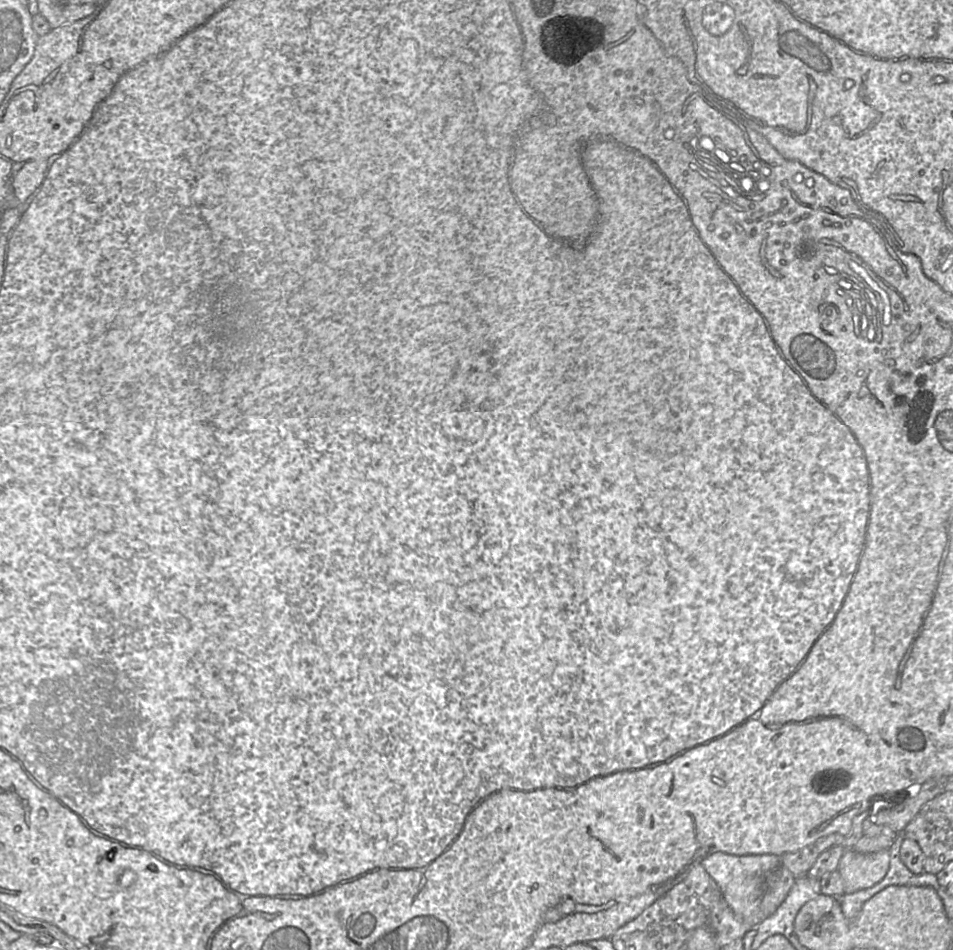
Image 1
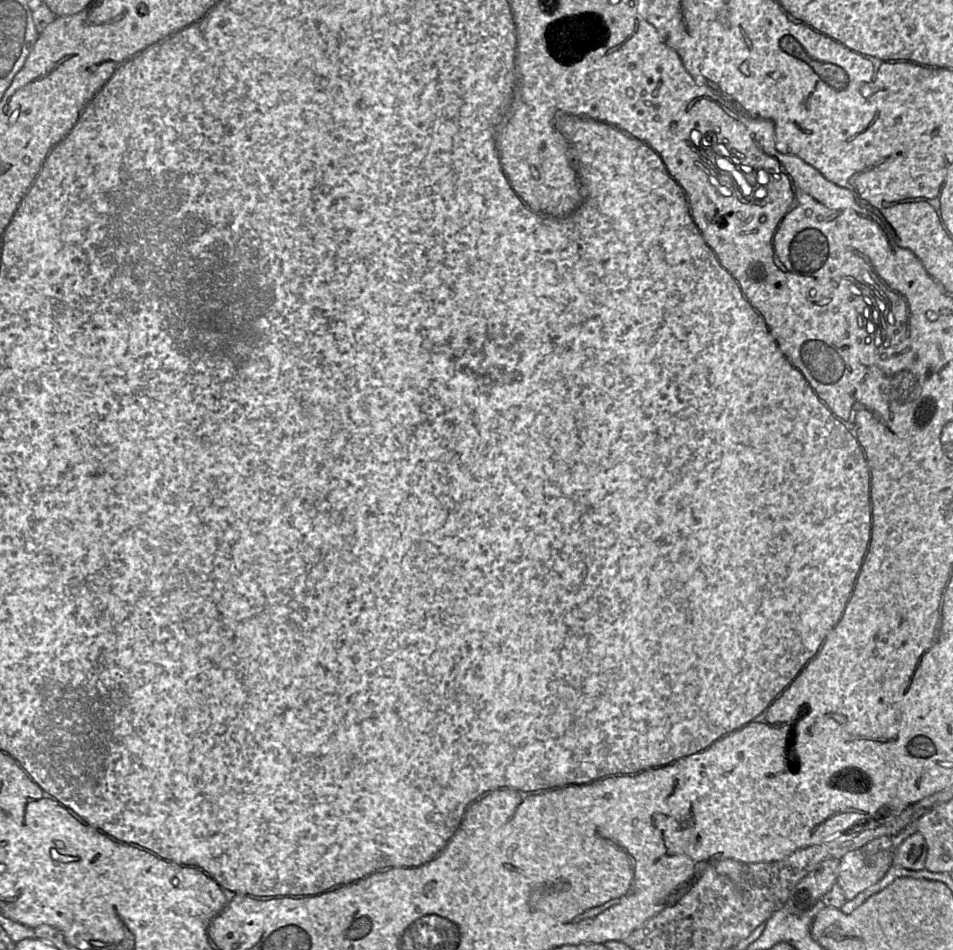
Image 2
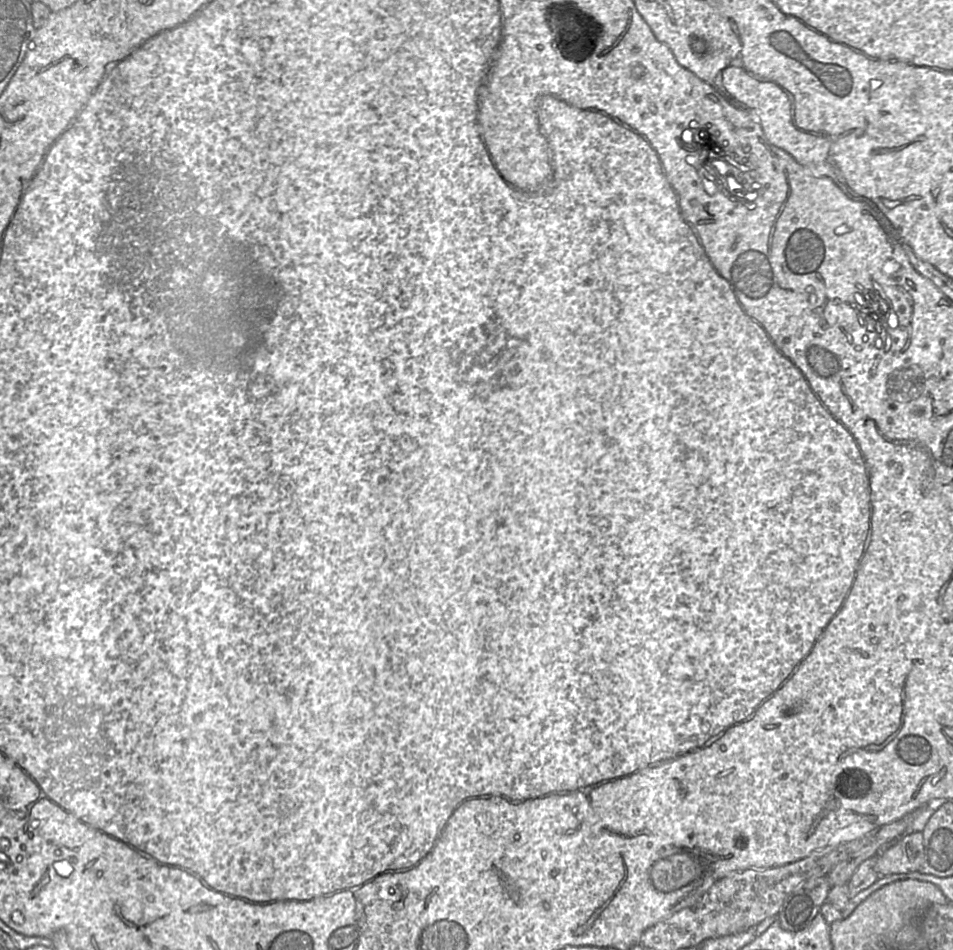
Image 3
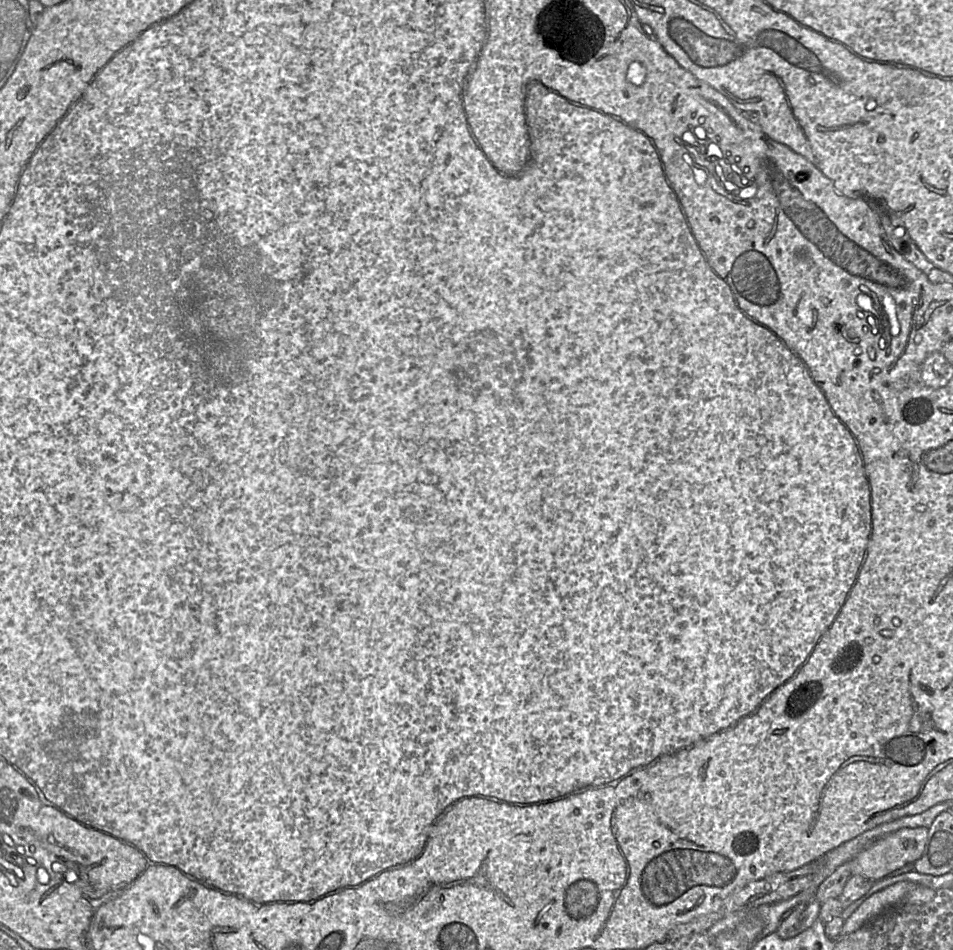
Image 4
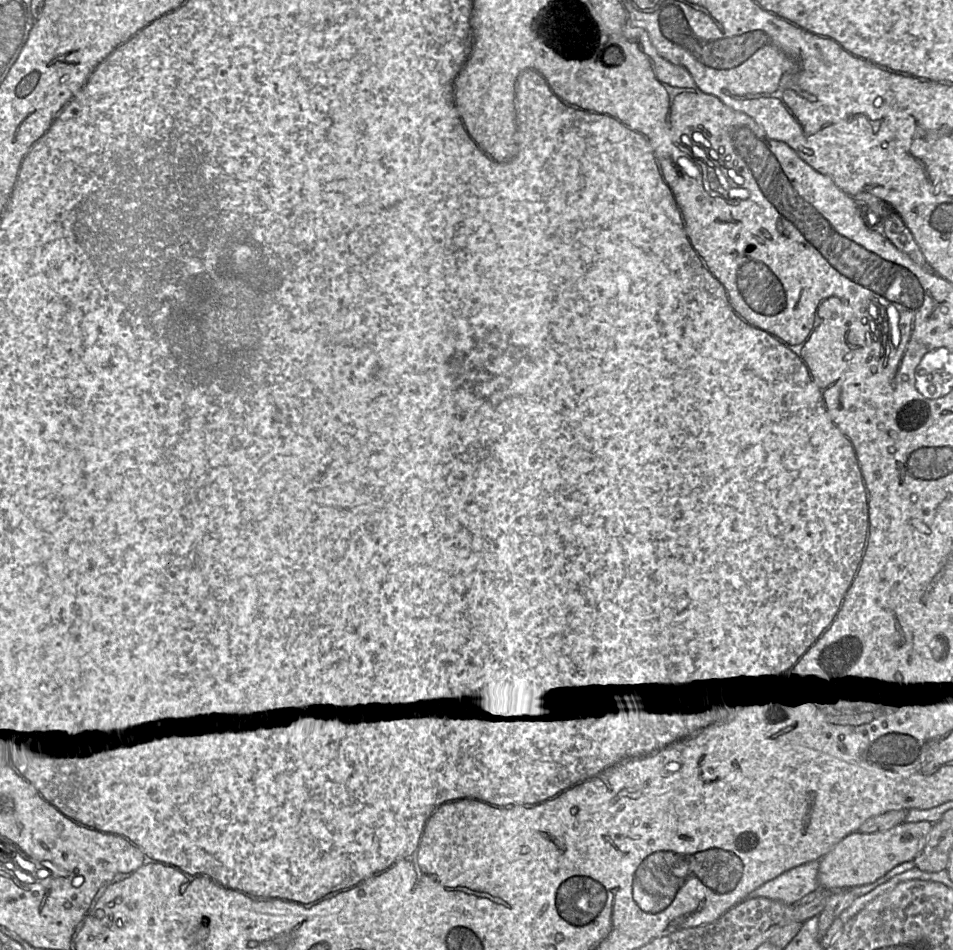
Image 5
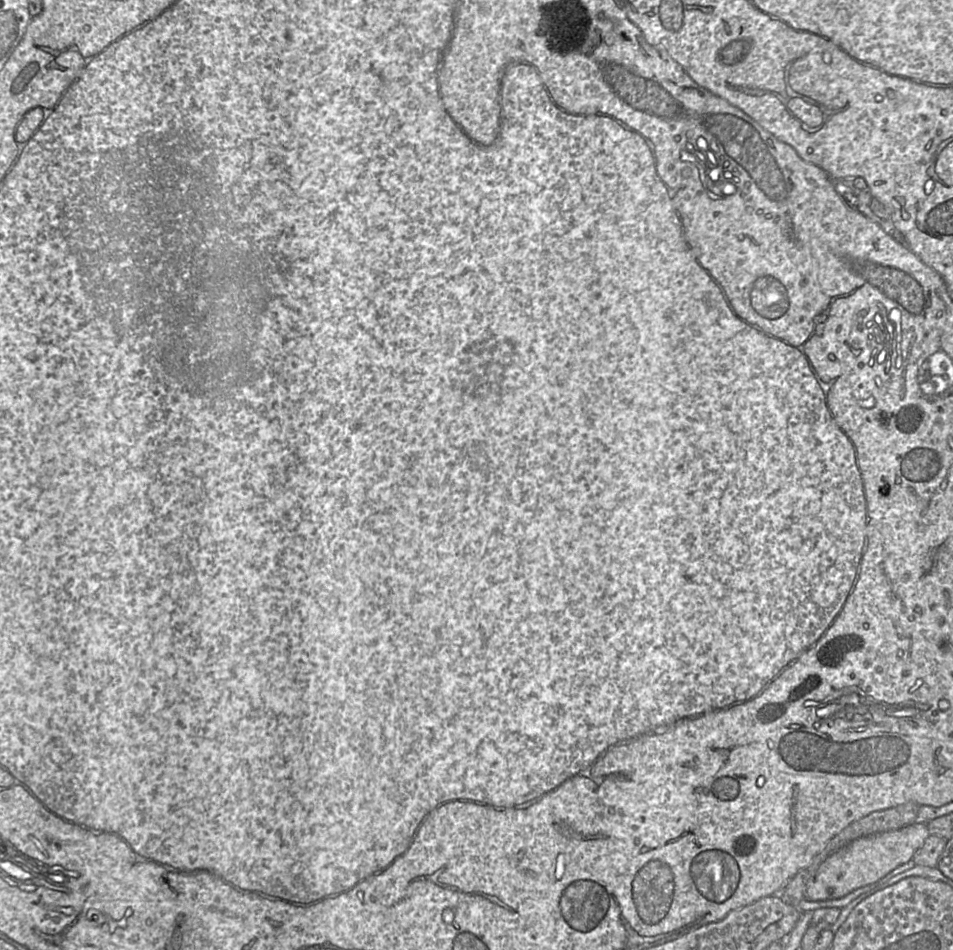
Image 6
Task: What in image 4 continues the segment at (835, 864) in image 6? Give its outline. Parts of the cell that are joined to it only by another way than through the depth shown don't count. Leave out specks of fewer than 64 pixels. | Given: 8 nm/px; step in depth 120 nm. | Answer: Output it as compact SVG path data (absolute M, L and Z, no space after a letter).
M925 827L901 828L878 839L850 860L851 875L878 881L914 863L924 851L928 836Z

